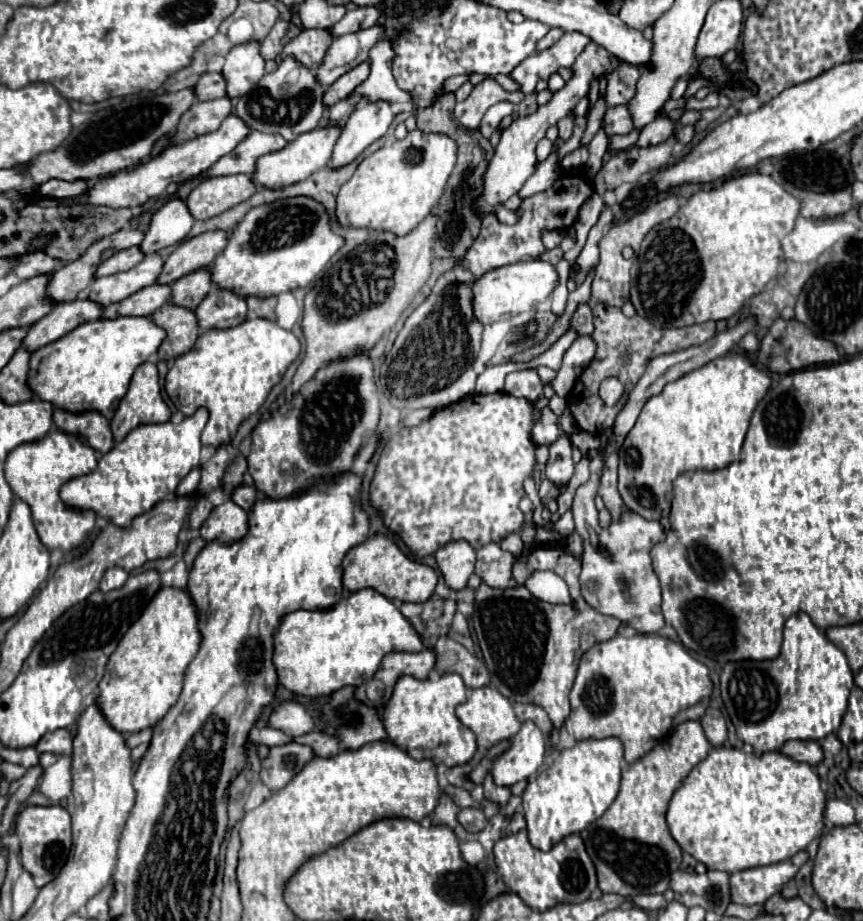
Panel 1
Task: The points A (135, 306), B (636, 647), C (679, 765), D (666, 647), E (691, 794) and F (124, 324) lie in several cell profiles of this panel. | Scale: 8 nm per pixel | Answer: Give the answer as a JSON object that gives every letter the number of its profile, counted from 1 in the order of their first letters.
{"A":1,"B":2,"C":3,"D":2,"E":4,"F":5}

